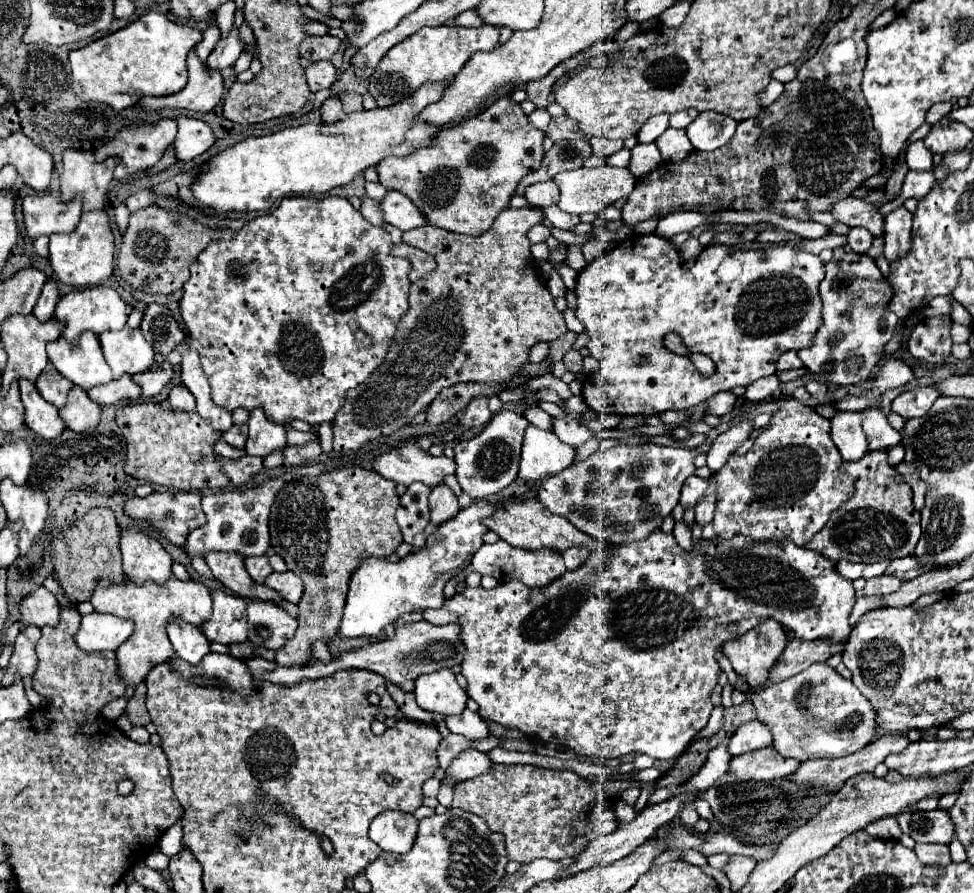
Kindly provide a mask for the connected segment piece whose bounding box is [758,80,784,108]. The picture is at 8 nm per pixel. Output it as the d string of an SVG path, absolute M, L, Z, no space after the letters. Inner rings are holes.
M770 80L770 84L758 94L758 100L760 100L760 106L770 106L780 94L784 92L784 84L778 82L778 80Z

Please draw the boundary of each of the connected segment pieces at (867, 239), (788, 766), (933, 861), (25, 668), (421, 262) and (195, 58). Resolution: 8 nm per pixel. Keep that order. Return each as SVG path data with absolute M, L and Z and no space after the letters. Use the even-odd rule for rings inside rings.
M852 228L848 234L848 246L856 254L866 254L868 248L872 246L872 234L868 234L868 230L864 228Z
M768 746L768 748L760 748L754 752L734 756L730 760L728 774L736 776L738 780L744 780L744 782L750 782L750 780L772 782L772 780L792 774L792 770L796 770L798 764L800 762L796 762L794 758L784 758L784 756L776 754L776 750L772 750L772 746Z
M916 844L914 852L924 866L946 868L950 866L950 850L944 844Z
M26 626L18 634L18 638L14 642L14 654L12 654L10 664L6 668L8 672L2 678L2 686L12 686L16 676L24 676L24 678L34 676L36 664L38 664L34 646L38 640L40 640L40 630L36 626Z
M396 244L392 248L392 254L396 254L396 256L404 254L412 262L412 274L410 274L412 282L418 282L420 278L424 278L424 276L428 276L430 272L436 270L436 260L430 254L426 254L424 250L412 248L408 244Z
M210 26L204 32L204 38L196 44L196 48L190 50L190 54L188 54L188 84L186 84L184 90L180 90L178 94L172 94L172 96L164 96L164 98L142 98L140 106L144 110L178 108L178 110L192 110L192 112L210 112L220 102L222 90L224 90L224 80L222 80L220 72L208 70L208 66L206 66L206 56L214 50L214 46L216 46L218 40L220 40L218 26Z

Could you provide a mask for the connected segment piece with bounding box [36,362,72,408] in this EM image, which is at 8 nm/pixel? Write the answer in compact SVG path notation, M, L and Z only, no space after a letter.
M48 362L40 378L36 380L36 388L44 400L54 404L56 408L62 408L66 404L66 396L68 396L68 390L72 388L72 382L62 378L62 374Z

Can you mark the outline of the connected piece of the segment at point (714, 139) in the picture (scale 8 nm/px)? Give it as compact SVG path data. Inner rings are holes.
M700 112L700 116L686 128L686 134L696 150L716 150L734 136L736 126L736 120L720 112Z

